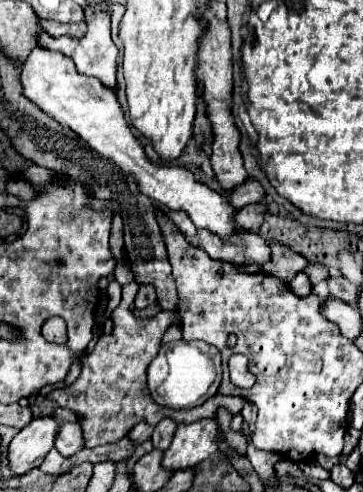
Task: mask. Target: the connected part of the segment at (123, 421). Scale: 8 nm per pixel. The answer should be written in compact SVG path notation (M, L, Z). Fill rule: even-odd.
M137 283L125 285L123 287L123 299L119 303L117 311L117 325L111 335L101 335L97 345L93 347L91 353L83 357L83 371L81 377L63 389L57 389L49 393L47 397L57 401L65 409L73 409L83 417L83 437L85 437L85 447L99 447L107 443L115 443L123 439L139 421L147 421L149 425L157 425L163 417L171 417L177 423L193 423L197 419L205 417L215 417L219 407L227 407L233 415L237 415L243 407L243 399L239 397L225 397L225 395L215 395L207 399L207 403L187 409L187 411L171 411L163 405L157 405L149 393L147 387L147 367L155 359L155 355L161 349L161 339L165 331L175 325L173 323L173 313L171 311L159 311L155 317L135 317L129 309L137 293Z

